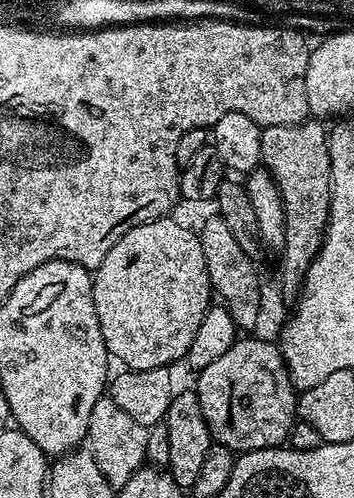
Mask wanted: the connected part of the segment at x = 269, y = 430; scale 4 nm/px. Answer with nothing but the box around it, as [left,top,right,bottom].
[195,338,299,454]

